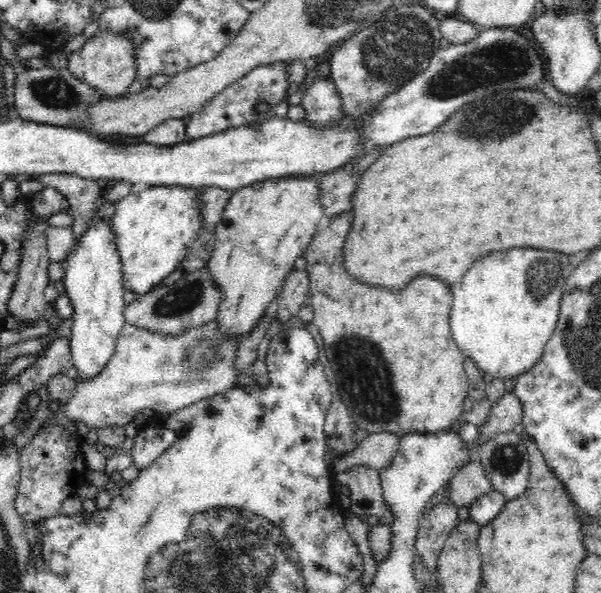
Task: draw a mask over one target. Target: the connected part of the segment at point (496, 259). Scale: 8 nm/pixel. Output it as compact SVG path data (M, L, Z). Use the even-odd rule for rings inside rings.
M509 249L495 251L477 261L463 277L461 293L453 293L451 307L451 333L461 353L479 368L495 379L510 383L519 375L530 371L543 355L547 341L553 337L567 277L574 266L563 253L543 249Z

